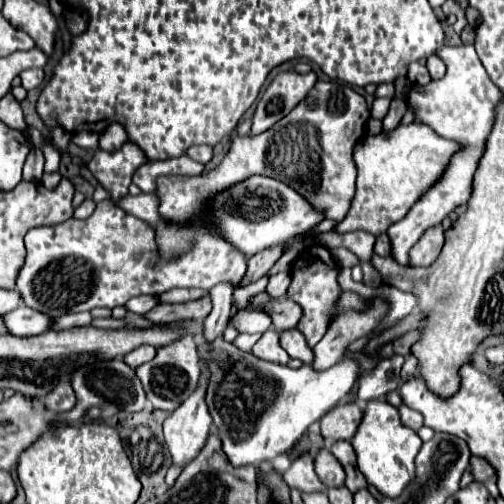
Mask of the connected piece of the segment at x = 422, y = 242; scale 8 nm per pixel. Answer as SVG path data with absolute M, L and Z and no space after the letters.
M431 227L431 231L425 231L425 235L411 247L407 267L429 267L431 263L437 261L437 255L441 253L443 245L445 245L443 227Z

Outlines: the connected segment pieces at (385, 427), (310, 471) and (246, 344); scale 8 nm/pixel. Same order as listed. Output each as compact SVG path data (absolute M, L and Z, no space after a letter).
M385 399L369 401L365 405L363 421L351 439L357 453L357 467L365 475L369 485L375 485L385 497L399 497L405 487L415 479L415 457L423 445L419 435L405 427L399 417L399 409Z
M309 451L293 461L293 465L283 473L289 487L297 487L303 493L327 493L327 487L315 473L315 463Z
M243 333L243 335L239 335L237 339L235 339L235 345L237 347L241 347L241 349L245 349L245 351L251 351L253 349L253 345L259 341L259 337L261 335L247 335L247 333Z

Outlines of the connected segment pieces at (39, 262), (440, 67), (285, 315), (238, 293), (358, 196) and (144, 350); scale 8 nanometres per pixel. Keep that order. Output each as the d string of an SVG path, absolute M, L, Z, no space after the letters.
M111 199L97 203L89 219L31 229L25 235L25 247L27 257L17 277L17 291L27 307L53 317L93 307L113 309L135 295L161 295L173 287L211 289L221 281L237 285L245 273L243 255L233 251L215 231L199 233L195 249L177 261L161 261L151 225L125 213Z
M431 55L429 59L427 59L427 69L429 69L429 73L431 73L431 77L433 79L441 79L443 75L445 75L445 63L443 63L443 59L439 59L437 55Z
M281 297L273 303L269 303L269 307L265 307L265 313L271 315L273 319L273 327L277 327L279 331L287 331L287 329L295 329L303 317L301 313L301 307L287 299L287 297Z
M267 275L261 277L256 282L250 283L245 287L236 288L234 291L232 305L244 309L248 307L251 297L265 291L269 277Z
M421 123L399 125L393 131L367 135L357 141L353 159L357 165L357 187L347 217L335 227L341 233L363 229L375 237L385 233L391 223L403 219L409 207L437 181L449 155L457 149L453 141L439 137L431 127Z
M145 345L145 347L137 347L133 349L129 355L125 355L125 363L133 369L137 369L143 363L149 363L153 357L157 355L157 349L153 345Z

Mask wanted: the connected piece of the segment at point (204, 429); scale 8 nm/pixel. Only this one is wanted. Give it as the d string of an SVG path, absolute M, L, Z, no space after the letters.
M203 369L197 391L165 419L165 445L173 457L173 465L185 467L205 447L211 427L211 415L205 405L209 373Z

